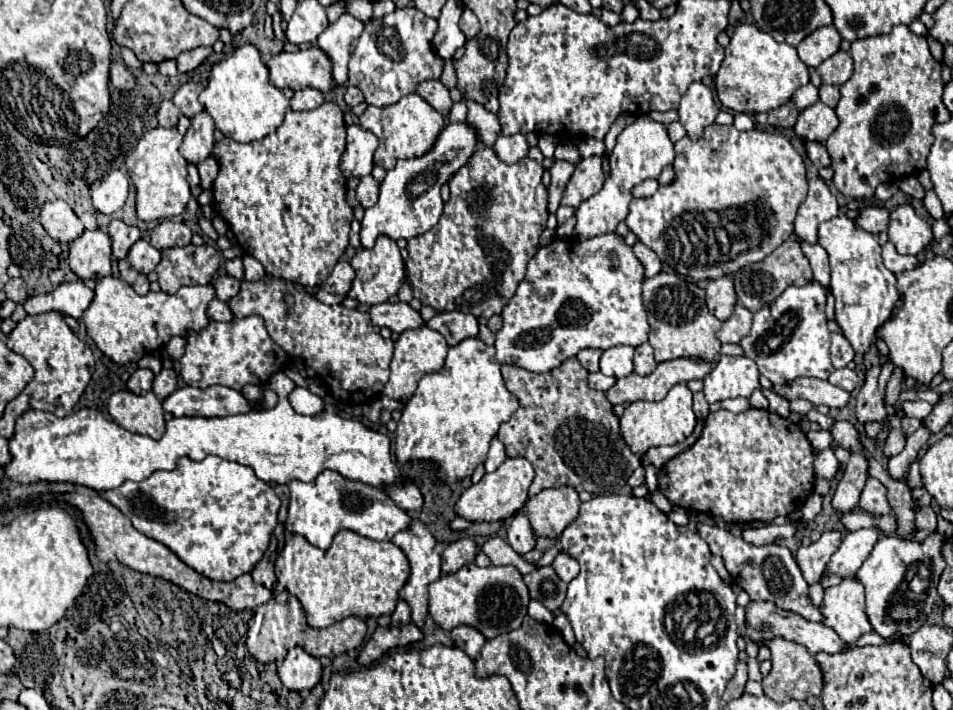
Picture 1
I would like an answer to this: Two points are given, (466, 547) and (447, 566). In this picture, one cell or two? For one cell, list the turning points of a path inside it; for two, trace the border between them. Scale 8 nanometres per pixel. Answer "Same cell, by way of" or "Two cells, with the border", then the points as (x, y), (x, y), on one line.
Same cell, by way of (454, 549)

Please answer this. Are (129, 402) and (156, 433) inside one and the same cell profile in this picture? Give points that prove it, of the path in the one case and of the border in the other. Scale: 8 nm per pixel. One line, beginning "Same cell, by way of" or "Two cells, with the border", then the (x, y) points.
Same cell, by way of (142, 414), (150, 430)

